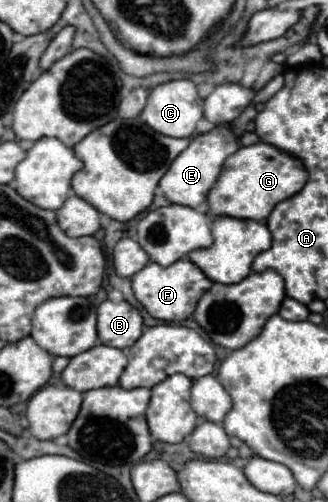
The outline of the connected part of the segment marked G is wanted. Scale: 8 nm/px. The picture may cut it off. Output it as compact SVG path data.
M257 142L253 146L241 146L235 154L227 158L227 164L223 164L223 172L215 182L215 188L211 188L211 192L207 194L209 212L213 216L231 216L239 220L265 222L271 210L279 202L299 194L305 182L307 182L307 170L297 158L291 158L289 154L265 142Z

